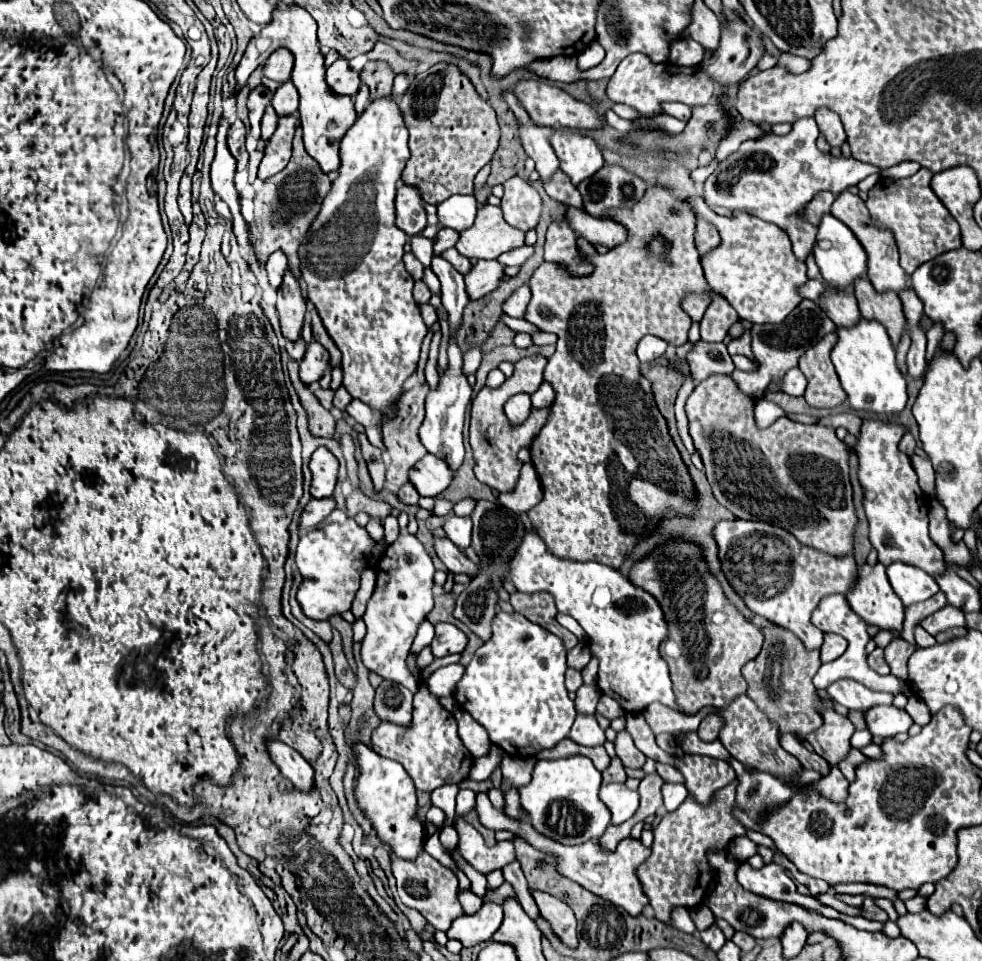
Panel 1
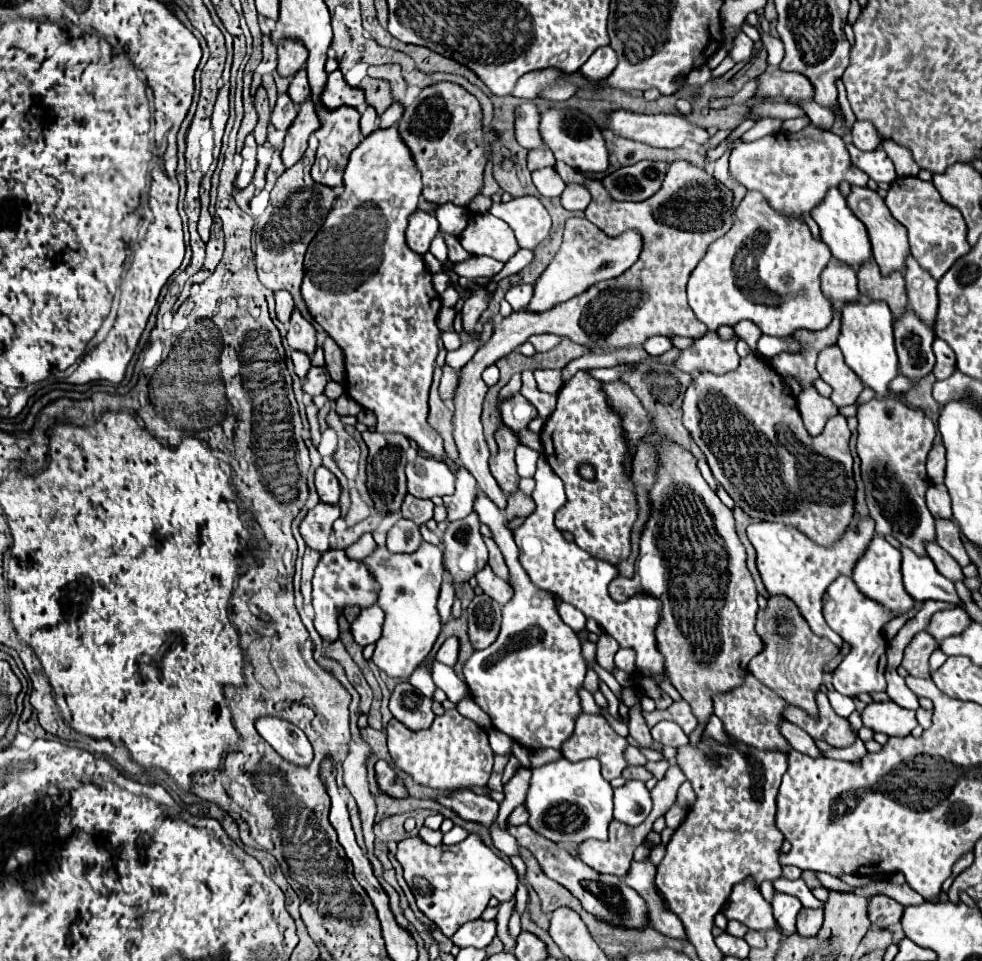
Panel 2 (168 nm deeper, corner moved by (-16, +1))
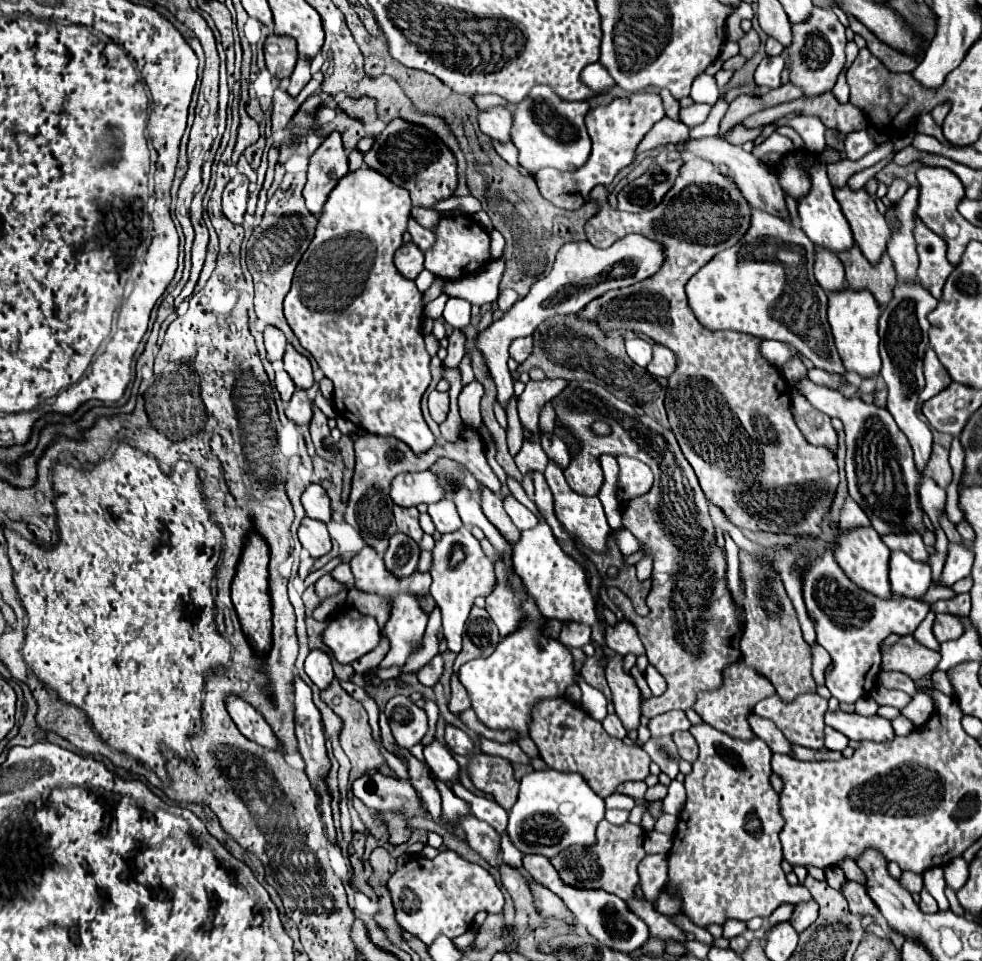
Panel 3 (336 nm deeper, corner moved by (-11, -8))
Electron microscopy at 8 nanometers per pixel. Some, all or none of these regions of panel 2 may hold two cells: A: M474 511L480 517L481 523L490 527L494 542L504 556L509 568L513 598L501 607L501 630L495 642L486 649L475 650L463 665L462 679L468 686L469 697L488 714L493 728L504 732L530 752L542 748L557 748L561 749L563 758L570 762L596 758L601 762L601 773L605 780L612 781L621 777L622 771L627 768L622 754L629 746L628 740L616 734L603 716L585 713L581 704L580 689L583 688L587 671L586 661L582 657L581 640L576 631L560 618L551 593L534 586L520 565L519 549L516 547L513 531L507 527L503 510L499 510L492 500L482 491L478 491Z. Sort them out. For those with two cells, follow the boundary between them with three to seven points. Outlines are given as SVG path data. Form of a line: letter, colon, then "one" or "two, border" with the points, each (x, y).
A: two, border (584, 713), (575, 721), (573, 732), (561, 746), (561, 749)

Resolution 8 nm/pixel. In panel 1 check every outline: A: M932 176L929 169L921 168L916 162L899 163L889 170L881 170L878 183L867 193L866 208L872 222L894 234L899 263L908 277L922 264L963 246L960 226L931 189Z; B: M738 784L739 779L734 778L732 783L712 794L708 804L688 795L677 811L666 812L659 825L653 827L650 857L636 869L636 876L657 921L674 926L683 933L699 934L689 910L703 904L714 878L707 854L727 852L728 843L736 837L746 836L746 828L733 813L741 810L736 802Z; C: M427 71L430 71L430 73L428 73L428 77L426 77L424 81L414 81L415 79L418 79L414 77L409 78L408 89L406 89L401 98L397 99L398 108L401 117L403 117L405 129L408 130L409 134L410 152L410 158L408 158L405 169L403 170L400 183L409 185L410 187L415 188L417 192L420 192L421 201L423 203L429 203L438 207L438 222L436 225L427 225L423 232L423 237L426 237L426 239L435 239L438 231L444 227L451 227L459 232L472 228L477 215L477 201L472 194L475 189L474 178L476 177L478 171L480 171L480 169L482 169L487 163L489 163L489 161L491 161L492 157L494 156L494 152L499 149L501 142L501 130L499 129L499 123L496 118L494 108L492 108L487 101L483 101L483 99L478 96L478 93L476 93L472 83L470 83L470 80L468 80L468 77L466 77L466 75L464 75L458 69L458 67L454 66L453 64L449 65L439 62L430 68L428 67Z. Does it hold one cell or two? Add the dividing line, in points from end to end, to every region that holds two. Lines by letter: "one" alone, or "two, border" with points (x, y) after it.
A: two, border (920, 167), (915, 173), (902, 178), (881, 176)
B: two, border (689, 909), (678, 906), (670, 914), (672, 925)
C: two, border (471, 194), (452, 194), (437, 206)

